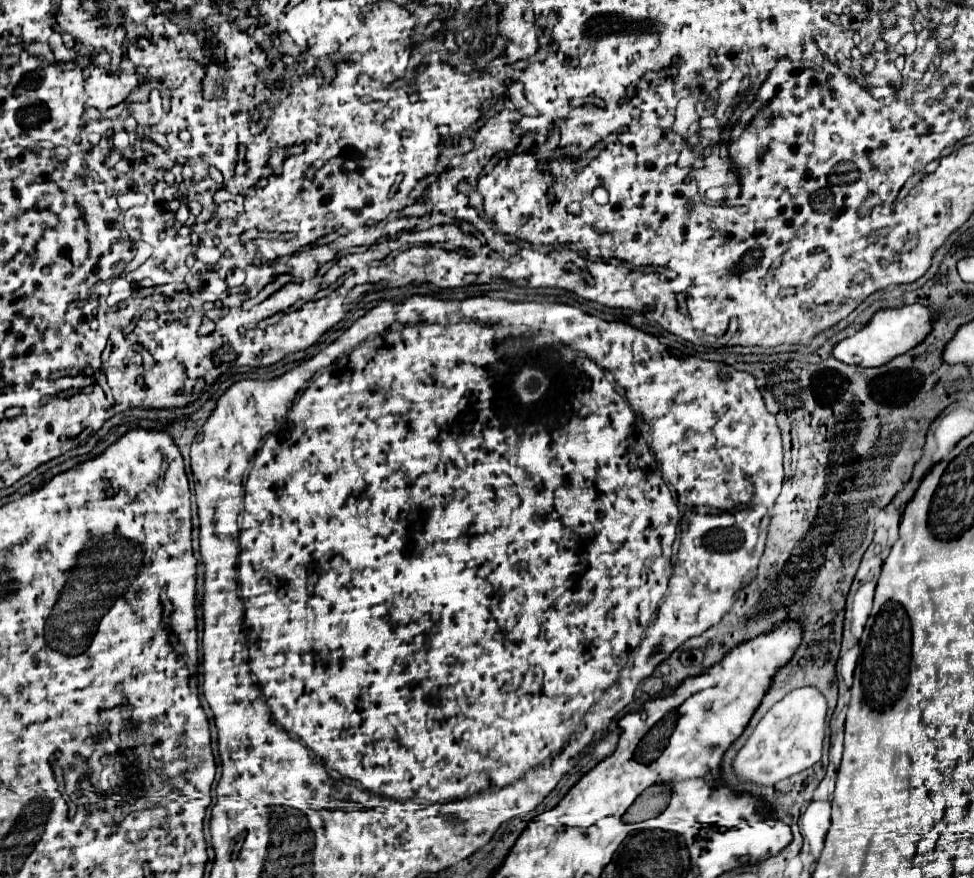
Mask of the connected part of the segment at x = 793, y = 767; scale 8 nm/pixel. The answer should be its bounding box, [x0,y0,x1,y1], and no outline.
[733,686,827,784]

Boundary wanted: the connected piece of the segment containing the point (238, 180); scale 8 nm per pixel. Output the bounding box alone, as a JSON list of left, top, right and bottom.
[224,175,261,200]

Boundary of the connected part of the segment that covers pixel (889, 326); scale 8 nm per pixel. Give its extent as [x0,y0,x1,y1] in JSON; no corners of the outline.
[833,304,937,368]

